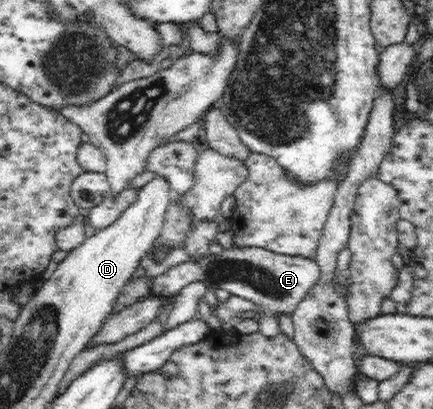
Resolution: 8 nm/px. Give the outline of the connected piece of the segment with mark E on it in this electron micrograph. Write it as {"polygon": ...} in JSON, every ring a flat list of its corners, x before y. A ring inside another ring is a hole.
{"polygon":[[232,246,223,248,218,254,188,254,187,260,168,267,166,272,154,279,151,292,157,296,177,295,184,287,202,282,208,290,226,290,231,295,255,302,262,312,280,317,293,313,298,302,302,302,302,298,316,287,320,277,321,269,316,259,271,253,252,246]]}

